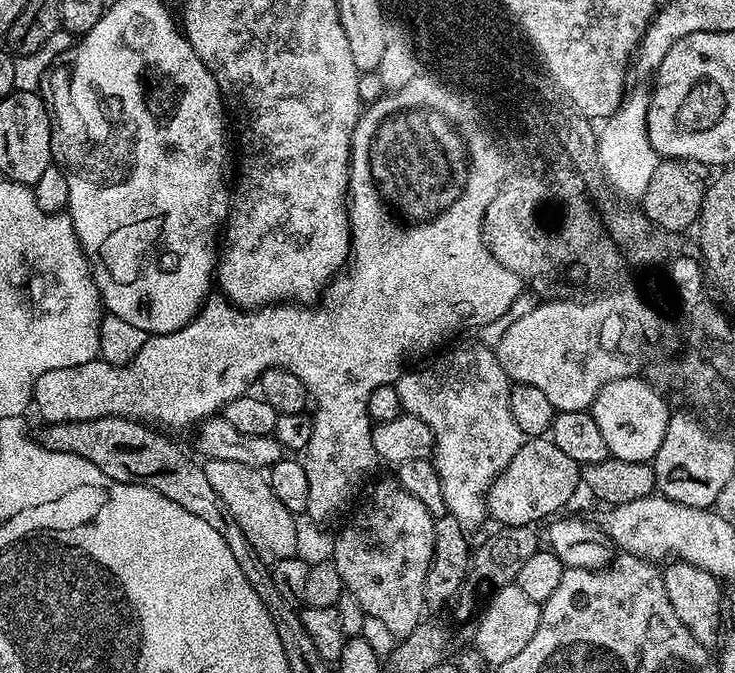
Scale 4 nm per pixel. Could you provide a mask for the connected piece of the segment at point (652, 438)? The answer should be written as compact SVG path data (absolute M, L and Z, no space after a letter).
M625 374L598 390L590 411L615 459L646 464L658 454L658 446L662 446L662 438L666 438L670 415L667 402L644 378L635 380L632 374Z

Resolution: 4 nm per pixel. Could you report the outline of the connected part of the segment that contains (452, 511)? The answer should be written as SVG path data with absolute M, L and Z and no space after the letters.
M483 342L477 344L468 344L465 348L452 348L449 352L441 351L440 357L437 360L429 362L425 368L416 368L405 371L404 375L396 381L395 386L398 390L398 398L400 399L400 407L409 416L416 416L422 422L428 424L430 430L433 432L435 440L434 447L434 463L436 466L436 473L442 482L442 498L448 507L447 515L458 518L464 525L465 529L472 530L475 524L480 524L486 520L486 497L490 486L498 478L498 474L510 462L510 458L514 458L514 454L518 454L518 450L524 445L526 437L522 434L522 430L518 430L518 425L514 423L514 414L510 414L510 398L508 397L508 390L510 381L507 374L502 370L502 366L498 362L495 351L489 345Z

